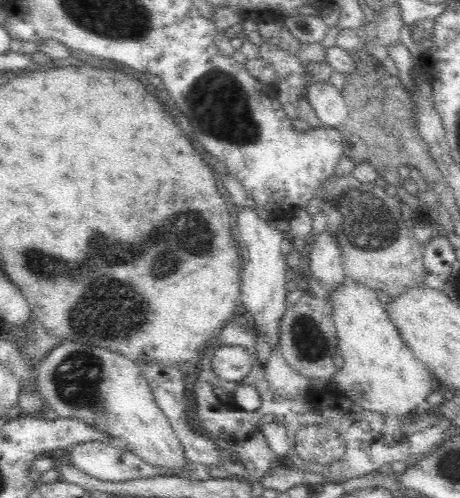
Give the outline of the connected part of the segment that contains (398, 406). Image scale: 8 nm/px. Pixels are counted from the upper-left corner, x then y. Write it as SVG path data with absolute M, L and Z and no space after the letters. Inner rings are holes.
M349 279L340 288L333 290L329 297L329 318L337 330L338 350L344 360L334 377L338 389L348 396L355 406L387 417L403 417L416 408L425 406L426 397L432 393L433 376L425 364L413 355L400 331L391 322L384 297L364 284Z

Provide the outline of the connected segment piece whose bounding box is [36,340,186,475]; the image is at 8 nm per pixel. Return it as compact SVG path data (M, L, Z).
M71 340L54 347L36 366L38 372L37 390L45 406L54 410L60 418L74 418L109 434L124 449L136 453L152 466L165 467L168 475L176 475L186 462L184 451L166 415L160 410L146 378L137 362L118 352L104 350L93 344L78 344Z

